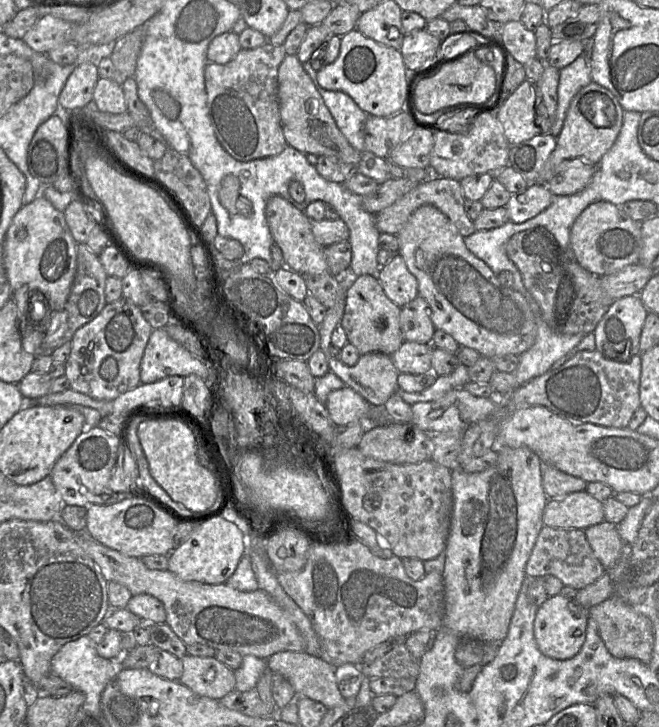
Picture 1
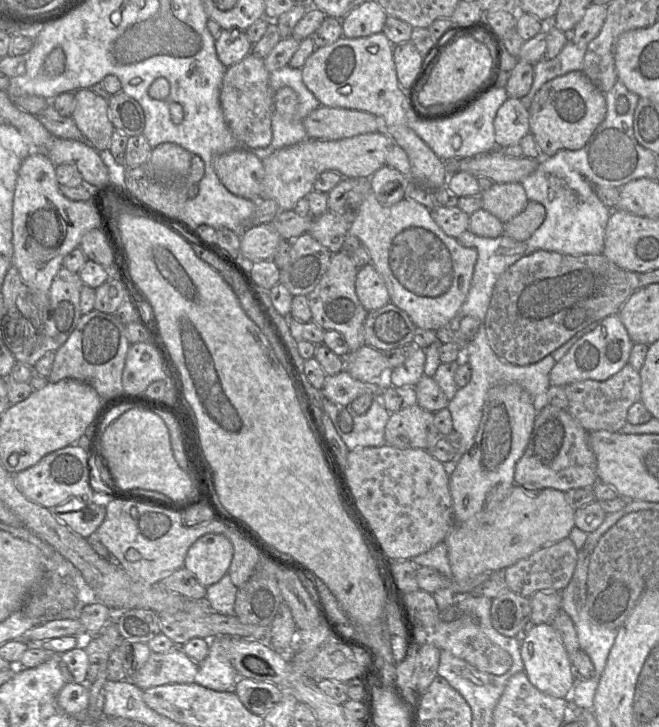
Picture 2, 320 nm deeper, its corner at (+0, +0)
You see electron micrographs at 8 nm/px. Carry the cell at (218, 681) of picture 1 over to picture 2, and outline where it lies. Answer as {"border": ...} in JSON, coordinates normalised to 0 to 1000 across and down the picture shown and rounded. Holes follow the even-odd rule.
{"border":[[[275,890],[256,897],[229,897],[223,911],[194,934],[215,949],[249,941],[296,938],[302,913],[285,904]]]}

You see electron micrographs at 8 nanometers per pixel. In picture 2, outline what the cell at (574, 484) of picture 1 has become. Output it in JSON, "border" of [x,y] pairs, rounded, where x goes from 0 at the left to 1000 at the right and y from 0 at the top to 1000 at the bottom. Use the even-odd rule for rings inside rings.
{"border":[[[830,556],[813,569],[803,609],[781,641],[780,664],[809,675],[839,671],[860,677],[865,673],[900,670],[907,660],[894,594],[860,564]]]}

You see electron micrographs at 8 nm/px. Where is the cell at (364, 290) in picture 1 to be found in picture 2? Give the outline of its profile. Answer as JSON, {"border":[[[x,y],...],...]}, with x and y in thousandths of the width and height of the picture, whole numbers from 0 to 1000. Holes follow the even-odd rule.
{"border":[[[520,345],[504,349],[499,366],[478,398],[466,406],[473,440],[490,454],[508,454],[520,459],[530,486],[552,473],[552,442],[558,429],[548,418],[539,399],[543,369],[531,351]]]}

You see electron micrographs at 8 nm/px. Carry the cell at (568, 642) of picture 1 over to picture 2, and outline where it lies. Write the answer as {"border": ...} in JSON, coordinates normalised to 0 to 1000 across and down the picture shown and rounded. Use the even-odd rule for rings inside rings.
{"border":[[[835,857],[809,860],[791,883],[795,924],[818,950],[844,960],[862,961],[871,944],[871,920],[853,882]]]}

